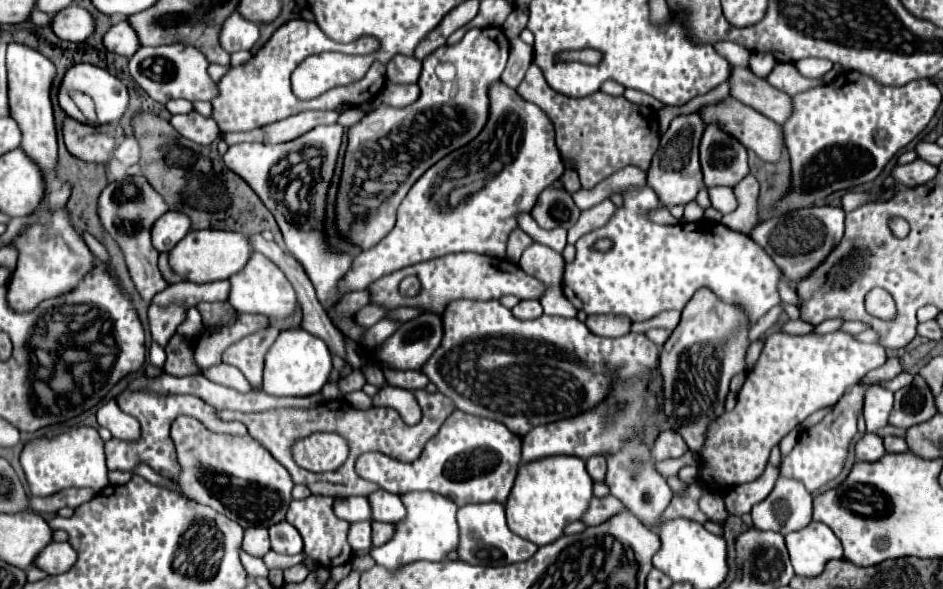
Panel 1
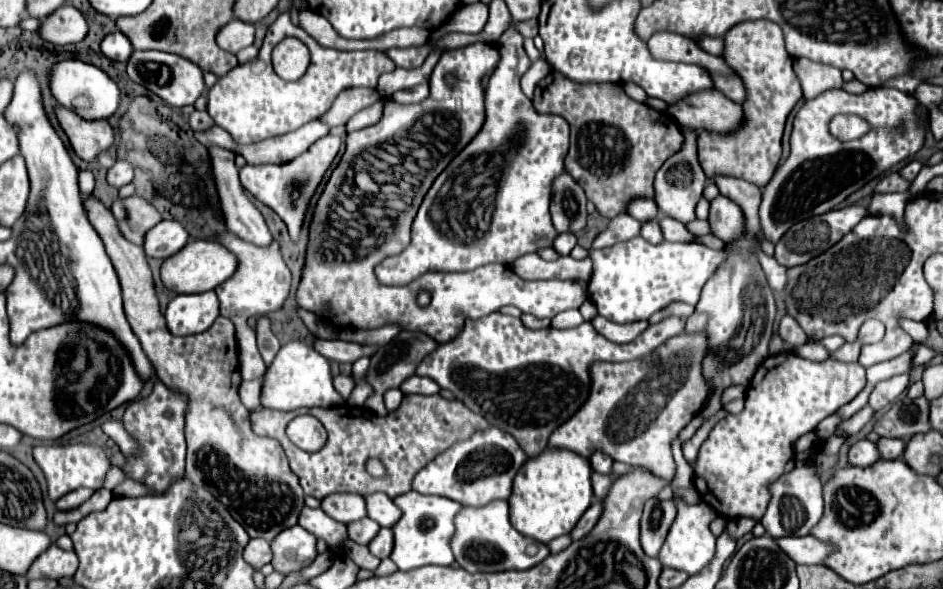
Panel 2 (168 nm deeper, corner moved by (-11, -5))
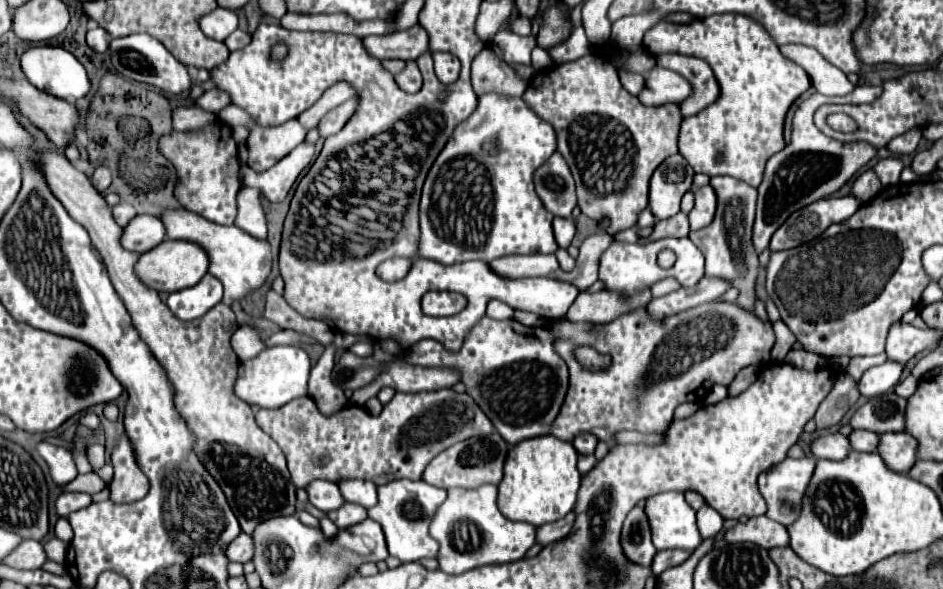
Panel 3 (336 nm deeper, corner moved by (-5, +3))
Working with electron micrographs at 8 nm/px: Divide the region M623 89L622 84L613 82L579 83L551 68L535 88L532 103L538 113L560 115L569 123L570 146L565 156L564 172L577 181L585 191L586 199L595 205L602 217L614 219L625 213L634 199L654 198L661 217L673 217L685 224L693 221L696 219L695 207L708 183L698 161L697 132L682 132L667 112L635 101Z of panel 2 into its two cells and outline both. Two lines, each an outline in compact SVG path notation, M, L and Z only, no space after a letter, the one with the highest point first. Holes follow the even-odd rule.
M551 68L541 79L532 98L540 114L560 115L569 123L570 146L565 156L565 170L585 191L586 199L595 205L597 212L608 220L622 215L634 199L654 198L654 177L665 160L684 147L684 132L665 111L653 109L635 101L623 91L622 84L605 82L577 82Z
M684 132L684 147L677 154L672 155L654 177L654 201L659 208L659 215L673 217L681 223L689 223L696 219L695 207L703 196L705 184L708 183L706 173L698 161L697 132Z

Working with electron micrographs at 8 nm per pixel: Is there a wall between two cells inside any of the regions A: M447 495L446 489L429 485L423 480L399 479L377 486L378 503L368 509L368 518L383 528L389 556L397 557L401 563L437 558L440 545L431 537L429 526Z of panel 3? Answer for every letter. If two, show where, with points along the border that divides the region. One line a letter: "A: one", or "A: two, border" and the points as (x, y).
A: one

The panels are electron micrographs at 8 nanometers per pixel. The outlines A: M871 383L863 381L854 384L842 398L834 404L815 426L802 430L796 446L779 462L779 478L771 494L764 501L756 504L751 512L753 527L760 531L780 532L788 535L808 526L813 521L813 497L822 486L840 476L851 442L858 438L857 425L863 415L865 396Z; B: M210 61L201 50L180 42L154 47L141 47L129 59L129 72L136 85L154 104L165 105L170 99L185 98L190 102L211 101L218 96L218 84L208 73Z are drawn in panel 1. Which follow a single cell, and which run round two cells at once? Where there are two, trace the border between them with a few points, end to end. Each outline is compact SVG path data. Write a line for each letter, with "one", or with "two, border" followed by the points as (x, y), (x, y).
A: two, border (779, 477), (783, 476), (798, 480), (810, 494)
B: one

